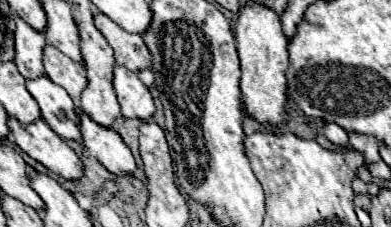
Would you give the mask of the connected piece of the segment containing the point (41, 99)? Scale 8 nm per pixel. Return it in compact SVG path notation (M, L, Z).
M41 76L37 80L27 80L27 90L37 100L43 120L65 140L81 142L81 130L79 130L79 108L75 110L75 104L71 96L57 84L53 84L47 76Z

